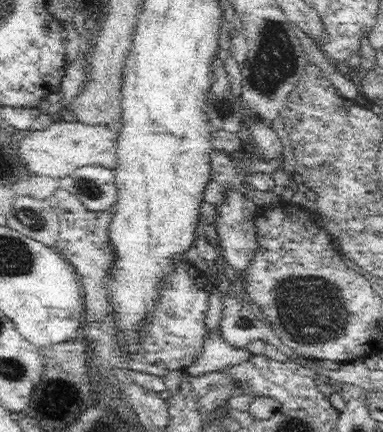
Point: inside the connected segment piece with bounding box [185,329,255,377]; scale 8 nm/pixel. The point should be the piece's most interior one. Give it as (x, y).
(215, 355)

